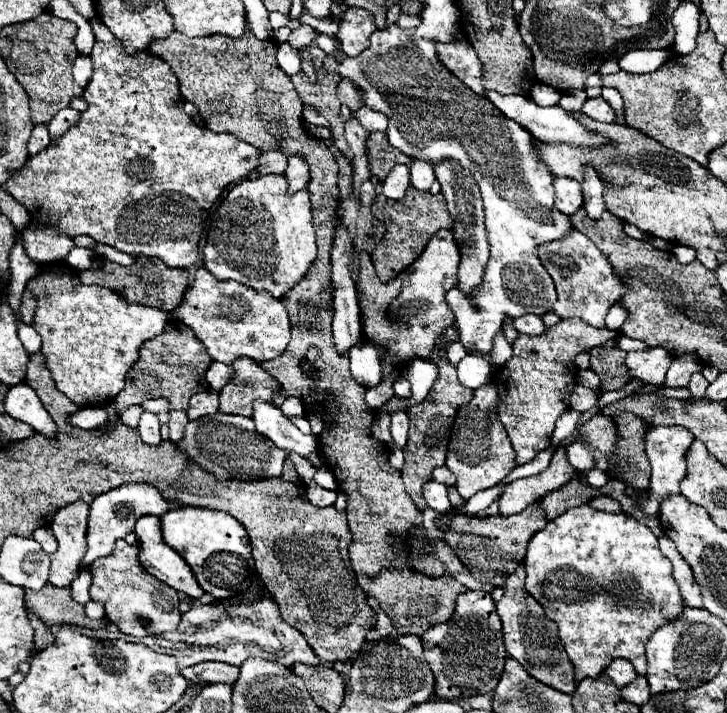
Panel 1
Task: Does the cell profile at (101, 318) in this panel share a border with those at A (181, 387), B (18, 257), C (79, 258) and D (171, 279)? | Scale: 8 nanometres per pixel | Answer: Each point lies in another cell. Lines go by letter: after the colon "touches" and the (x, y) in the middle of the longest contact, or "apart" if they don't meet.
A: touches (137, 357)
B: touches (33, 276)
C: touches (70, 266)
D: touches (119, 295)

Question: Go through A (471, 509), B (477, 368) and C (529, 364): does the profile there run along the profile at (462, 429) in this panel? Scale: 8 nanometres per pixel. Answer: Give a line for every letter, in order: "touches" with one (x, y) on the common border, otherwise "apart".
A: touches (480, 491)
B: touches (482, 385)
C: touches (502, 423)

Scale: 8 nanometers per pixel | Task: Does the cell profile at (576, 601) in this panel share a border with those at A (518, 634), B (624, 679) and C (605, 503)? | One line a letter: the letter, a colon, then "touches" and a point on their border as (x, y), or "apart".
A: touches (550, 620)
B: touches (626, 660)
C: touches (603, 510)

